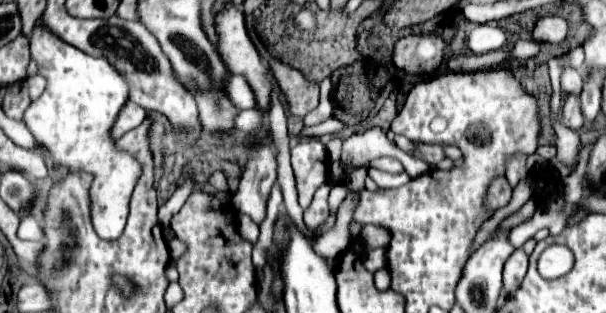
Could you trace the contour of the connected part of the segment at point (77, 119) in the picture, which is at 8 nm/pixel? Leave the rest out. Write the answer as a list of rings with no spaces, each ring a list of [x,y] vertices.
[[[42,23],[30,35],[30,55],[38,63],[38,75],[46,79],[46,91],[30,103],[24,123],[42,141],[52,159],[70,171],[90,171],[94,183],[90,189],[90,215],[94,231],[102,239],[118,239],[128,217],[128,201],[140,175],[138,161],[126,151],[118,151],[110,139],[110,129],[128,101],[128,85],[106,59],[90,57],[84,51],[46,31]]]

